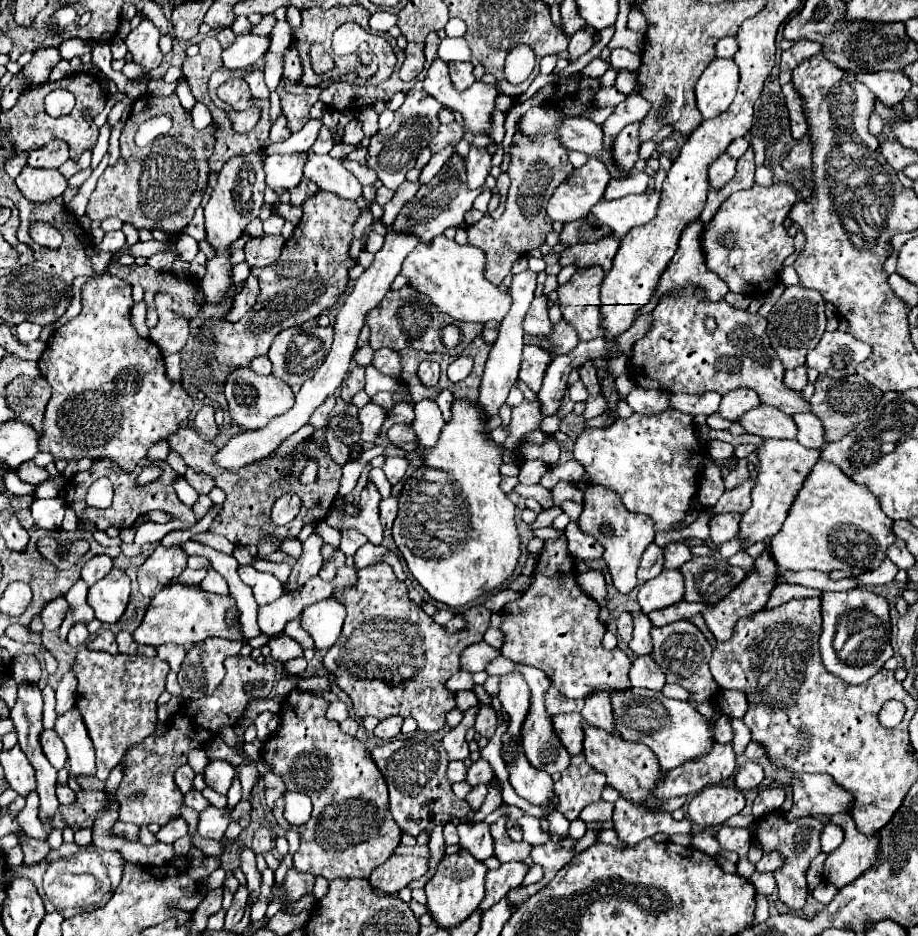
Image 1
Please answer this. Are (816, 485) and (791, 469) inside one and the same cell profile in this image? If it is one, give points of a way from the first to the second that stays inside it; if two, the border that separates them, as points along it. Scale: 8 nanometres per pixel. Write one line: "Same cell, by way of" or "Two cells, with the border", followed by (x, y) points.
Two cells, with the border (770, 540), (781, 530), (799, 491), (806, 483), (807, 477), (811, 474), (817, 461), (821, 458)

